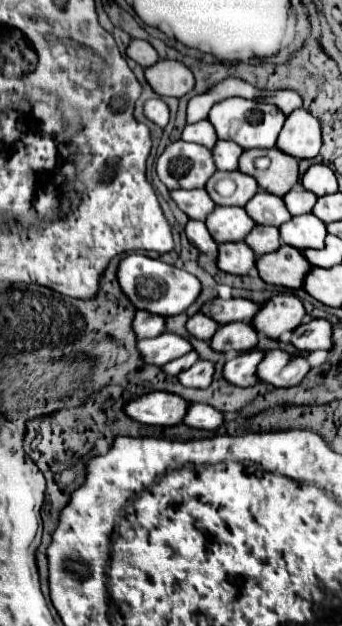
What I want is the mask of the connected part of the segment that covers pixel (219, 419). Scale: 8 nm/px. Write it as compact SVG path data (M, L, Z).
M191 403L187 407L187 415L183 417L183 423L195 429L217 429L223 423L223 415L209 405Z

